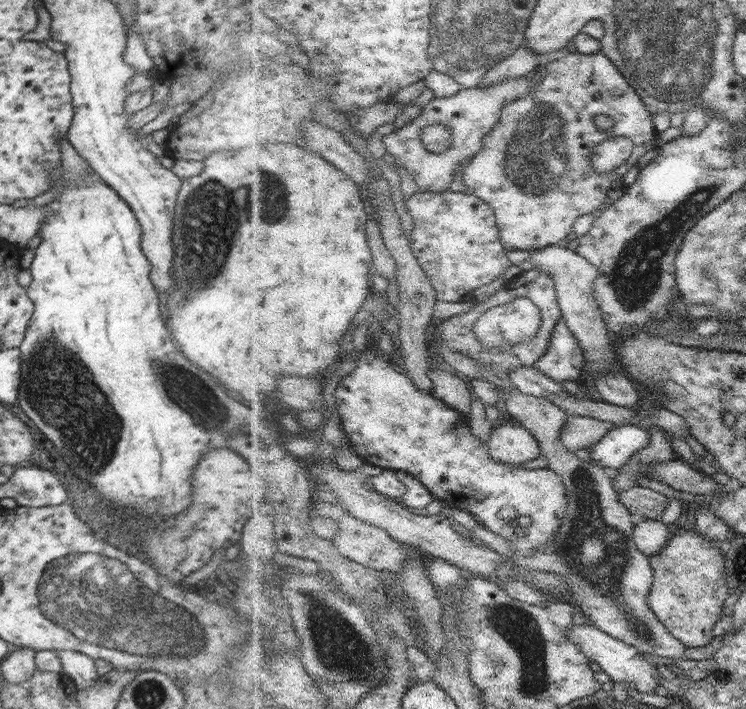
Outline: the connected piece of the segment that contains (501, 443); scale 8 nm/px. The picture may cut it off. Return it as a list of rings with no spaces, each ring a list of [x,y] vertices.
[[[512,421],[497,425],[492,430],[488,441],[494,460],[518,466],[530,460],[543,457],[540,441],[521,423]]]

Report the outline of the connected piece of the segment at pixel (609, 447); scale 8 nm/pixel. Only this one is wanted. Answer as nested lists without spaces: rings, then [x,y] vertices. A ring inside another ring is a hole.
[[[624,425],[612,429],[592,450],[592,462],[613,469],[626,466],[637,452],[646,448],[652,433],[640,425]]]

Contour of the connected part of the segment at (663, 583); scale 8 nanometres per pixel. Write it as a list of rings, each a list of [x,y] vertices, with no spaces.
[[[674,527],[668,548],[660,554],[654,555],[651,561],[655,570],[654,587],[652,587],[650,597],[652,608],[676,638],[685,642],[692,649],[700,646],[708,647],[710,640],[714,638],[712,628],[720,620],[724,600],[730,594],[729,586],[726,586],[724,549],[716,541],[708,541],[702,537],[702,534],[695,529],[681,531]]]

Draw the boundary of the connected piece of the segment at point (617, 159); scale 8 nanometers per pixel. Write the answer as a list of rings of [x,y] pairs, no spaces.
[[[616,136],[600,143],[591,154],[598,174],[616,172],[632,155],[634,142],[626,136]]]

